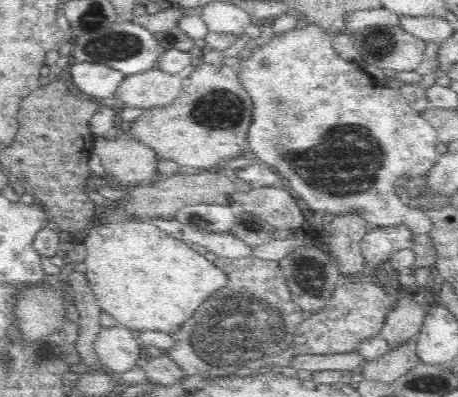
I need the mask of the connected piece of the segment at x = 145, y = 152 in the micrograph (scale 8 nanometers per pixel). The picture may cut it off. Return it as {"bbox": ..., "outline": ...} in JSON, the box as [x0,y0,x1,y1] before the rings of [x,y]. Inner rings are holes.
{"bbox":[94,123,160,184],"outline":[[[117,123],[117,126],[114,140],[94,137],[94,153],[113,178],[135,184],[150,183],[160,161],[155,151],[135,140],[123,123]]]}

